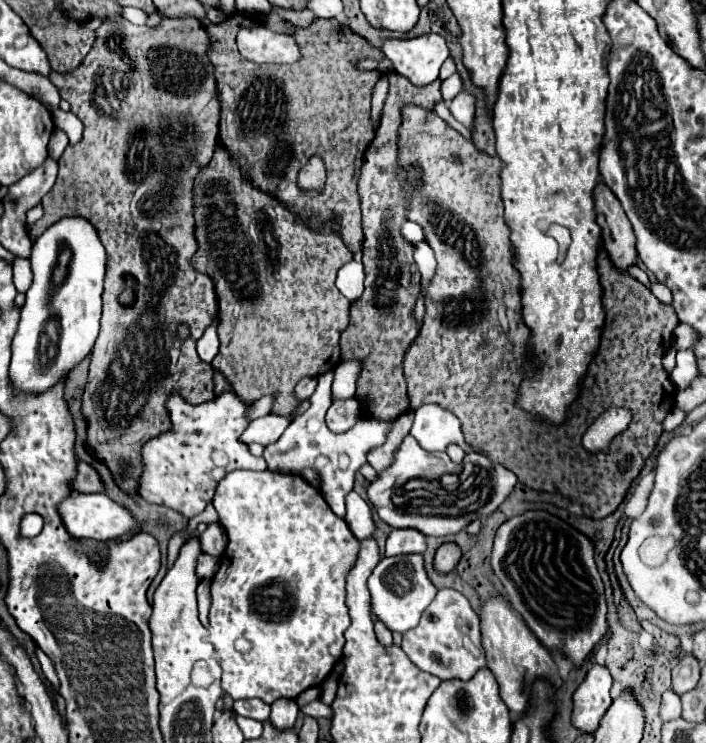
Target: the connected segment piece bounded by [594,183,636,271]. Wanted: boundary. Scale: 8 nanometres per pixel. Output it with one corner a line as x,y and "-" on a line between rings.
598,183
594,189
596,203
596,221
602,227
604,247
612,259
612,263
626,271
628,265
636,263
636,237
632,233
632,225
606,183

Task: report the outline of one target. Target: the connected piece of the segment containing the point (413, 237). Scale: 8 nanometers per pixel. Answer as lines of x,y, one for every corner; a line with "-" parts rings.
408,221
408,223
402,227
402,235
404,235
408,241
414,241
414,245
418,245
420,241
424,243
424,247
428,245
422,225
418,225
418,223
414,223
414,221

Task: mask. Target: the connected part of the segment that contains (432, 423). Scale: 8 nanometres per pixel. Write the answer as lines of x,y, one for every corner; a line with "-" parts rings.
422,405
414,411
410,435
428,451
444,451
450,443
460,445
464,451
472,451
472,447
464,443
458,417
438,405

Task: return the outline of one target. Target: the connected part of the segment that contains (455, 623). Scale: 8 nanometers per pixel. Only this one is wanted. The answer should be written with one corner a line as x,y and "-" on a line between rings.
440,589
430,607
422,613
420,623
406,631
402,637
402,651
410,661
442,681
446,679
470,679
480,667
486,665
484,651
480,645
478,615
470,607
468,599
454,589

